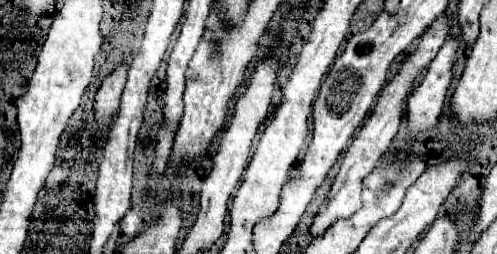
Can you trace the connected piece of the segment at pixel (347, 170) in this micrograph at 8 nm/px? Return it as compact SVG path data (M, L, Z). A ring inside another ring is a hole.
M440 16L432 22L432 26L420 36L418 40L418 48L404 60L400 72L396 74L396 78L382 90L380 94L380 100L372 112L372 116L366 120L366 124L362 126L362 130L352 138L350 146L346 148L346 154L344 154L344 160L340 164L340 170L334 178L334 184L324 200L324 204L320 206L318 214L314 216L312 220L312 226L310 226L310 238L318 238L320 234L324 234L324 230L334 222L334 220L340 220L340 218L348 218L352 216L358 208L360 208L360 190L362 190L362 180L364 176L368 176L376 164L382 160L384 152L388 150L390 146L390 140L396 136L398 128L400 128L400 122L402 122L402 114L404 114L404 100L414 84L414 80L418 78L418 74L432 62L432 58L436 56L436 52L440 50L440 46L444 44L446 40L446 34L448 34L448 18L446 16Z

